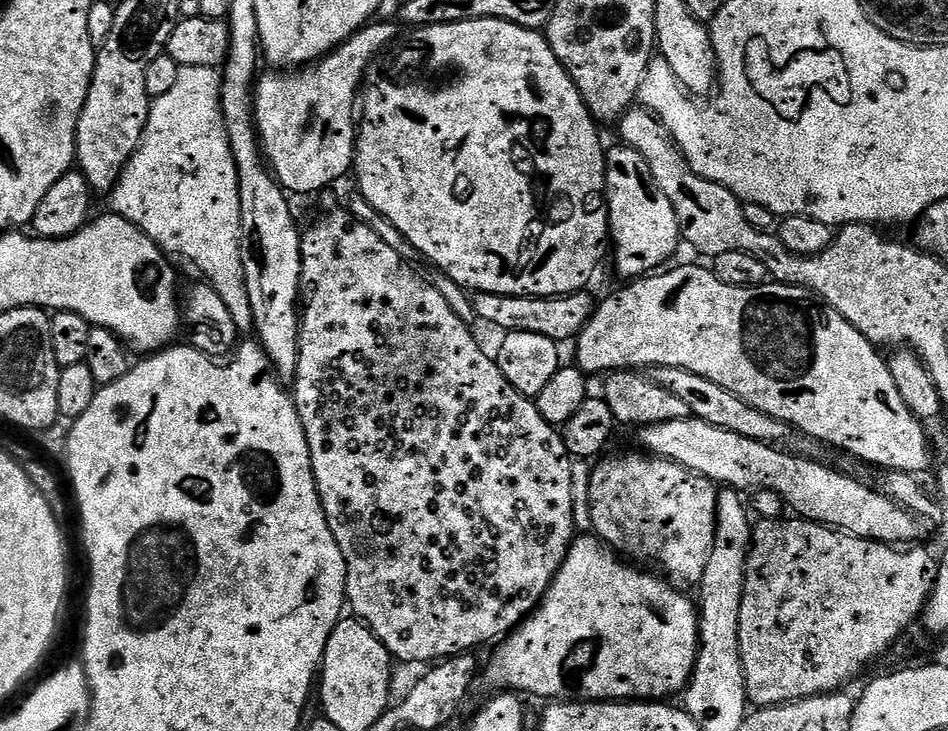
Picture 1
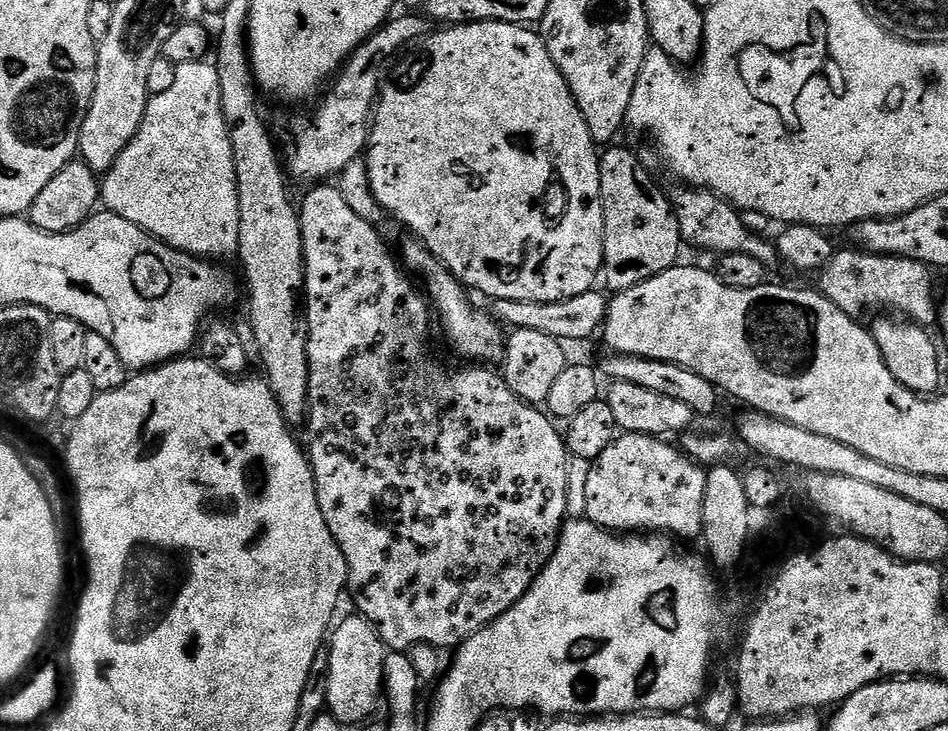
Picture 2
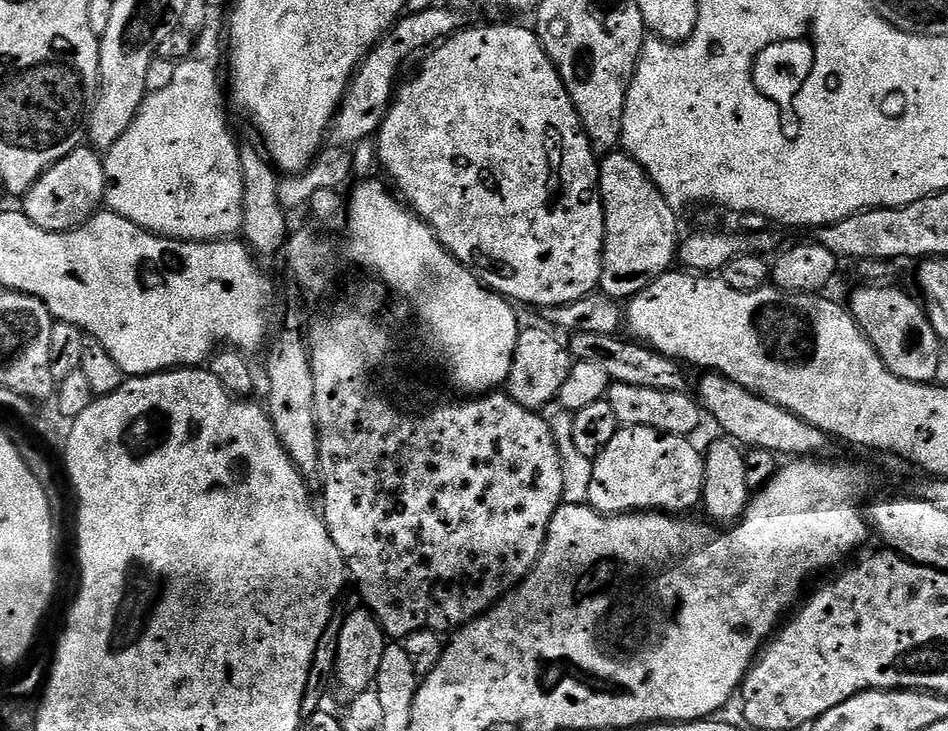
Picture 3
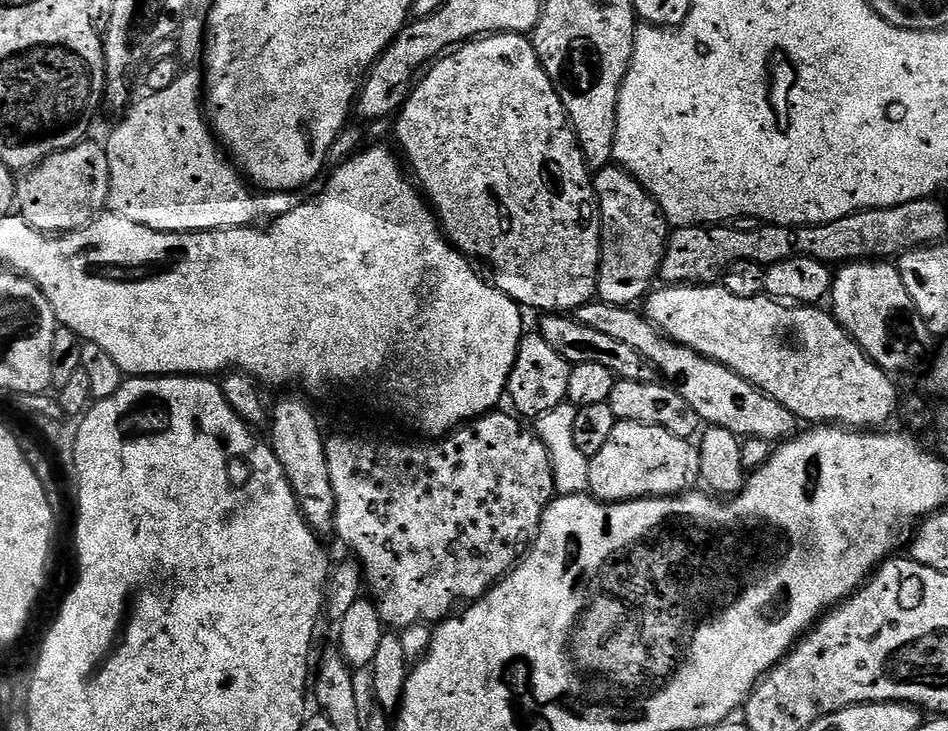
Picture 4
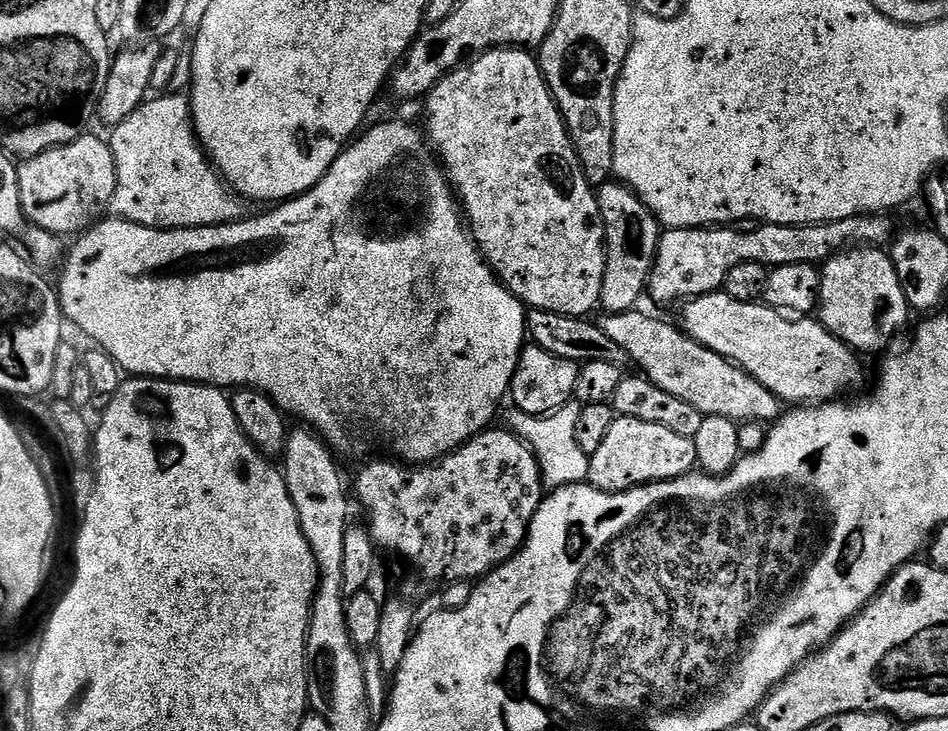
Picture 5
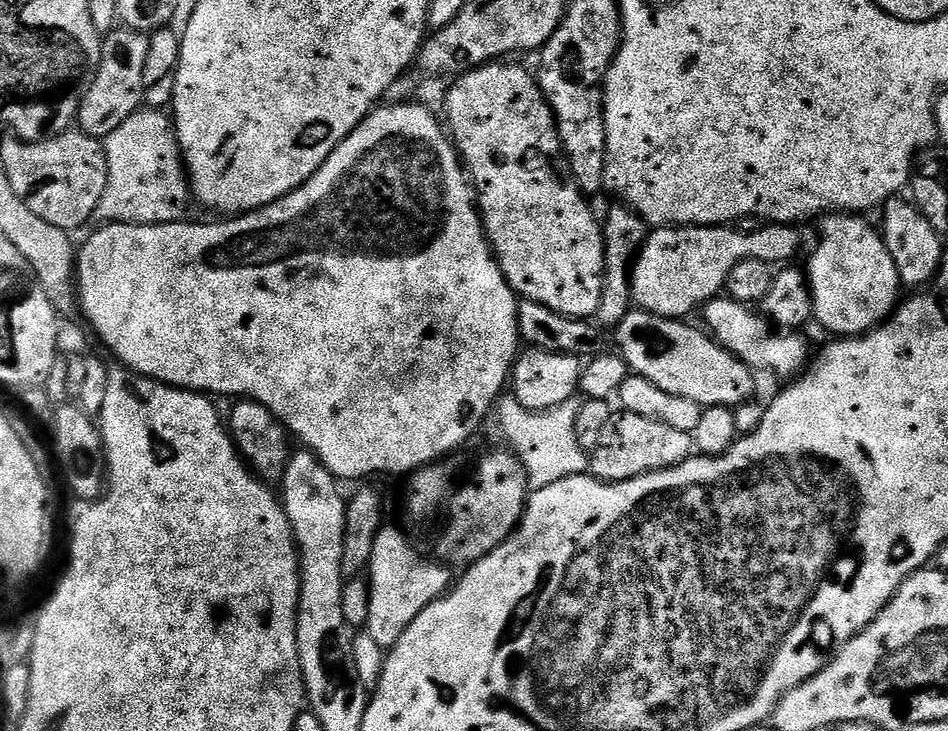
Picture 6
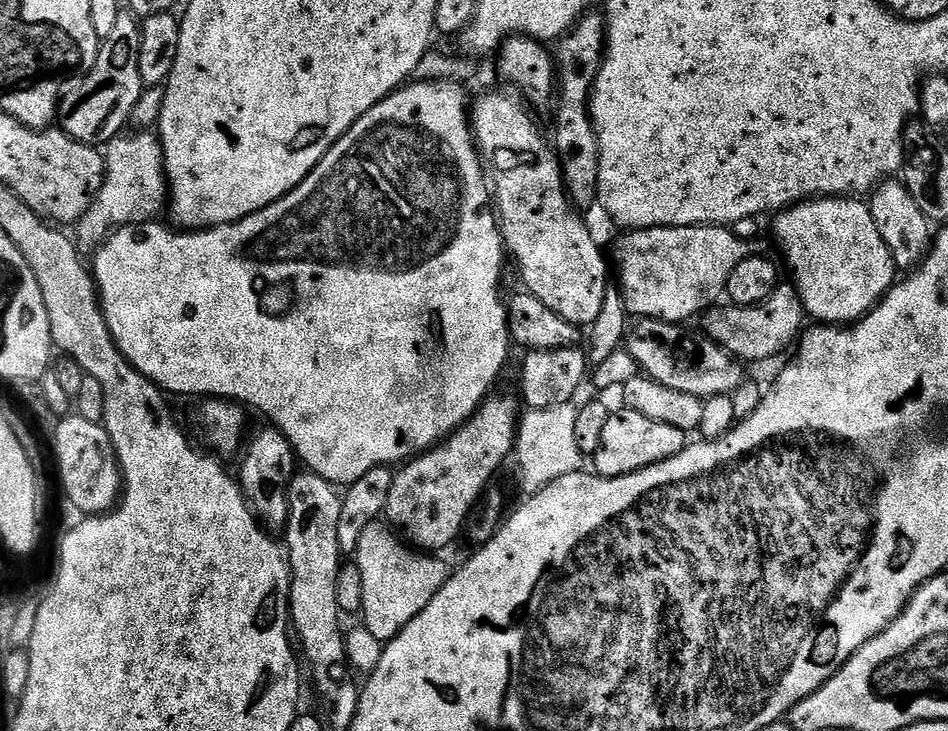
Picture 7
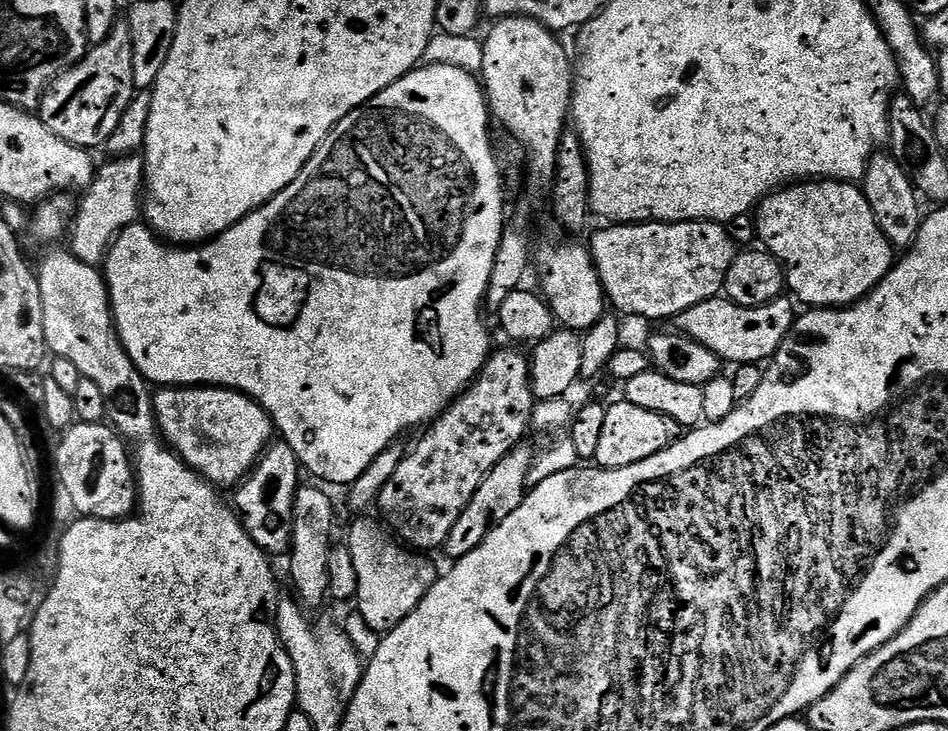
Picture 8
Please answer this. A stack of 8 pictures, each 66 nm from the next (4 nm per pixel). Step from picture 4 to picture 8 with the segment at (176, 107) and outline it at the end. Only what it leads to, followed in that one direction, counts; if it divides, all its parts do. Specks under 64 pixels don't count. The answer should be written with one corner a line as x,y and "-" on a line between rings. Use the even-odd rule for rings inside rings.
139,155
122,156
100,164
96,179
79,201
70,229
70,251
82,262
93,266
103,265
108,258
108,249
124,228
137,223
142,216
142,197
146,192
144,161

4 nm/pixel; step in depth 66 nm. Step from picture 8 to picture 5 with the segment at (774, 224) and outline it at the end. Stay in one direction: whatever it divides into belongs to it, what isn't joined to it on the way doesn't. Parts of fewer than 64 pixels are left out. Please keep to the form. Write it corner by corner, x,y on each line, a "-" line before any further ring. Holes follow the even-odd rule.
876,246
849,248
839,256
831,256
825,260
820,273
820,303
818,319
833,336
844,341
857,353
883,353
888,343
895,338
908,324
910,309
906,294
902,294
902,282
898,282
898,270
894,270
894,262
887,251

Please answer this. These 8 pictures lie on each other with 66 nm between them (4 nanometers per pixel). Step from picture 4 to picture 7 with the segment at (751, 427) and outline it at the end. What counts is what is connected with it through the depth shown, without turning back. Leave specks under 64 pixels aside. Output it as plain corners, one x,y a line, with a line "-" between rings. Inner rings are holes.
637,319
629,327
626,337
628,353
636,359
636,367
651,380
662,382
672,390
682,390
684,394
694,394
701,398
709,396
725,396
735,390
746,378
741,361
729,356
728,351
709,340
707,335
699,331
687,332
684,324
671,324
665,320

